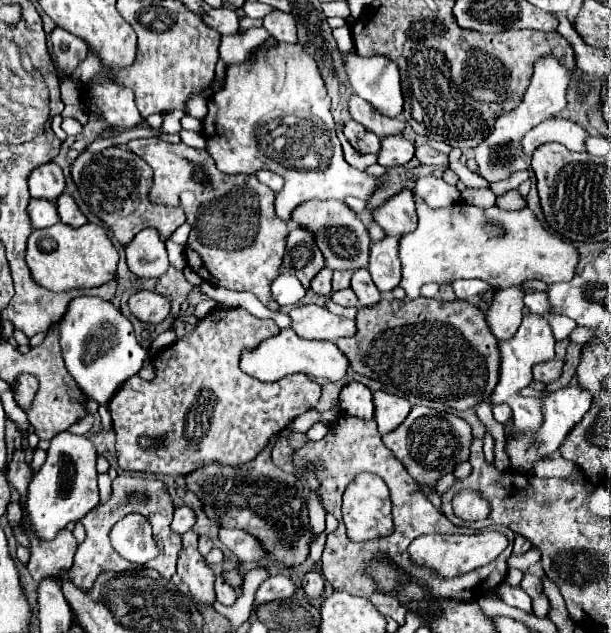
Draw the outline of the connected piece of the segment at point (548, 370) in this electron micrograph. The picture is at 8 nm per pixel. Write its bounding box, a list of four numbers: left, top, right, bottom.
[533,358,563,384]

